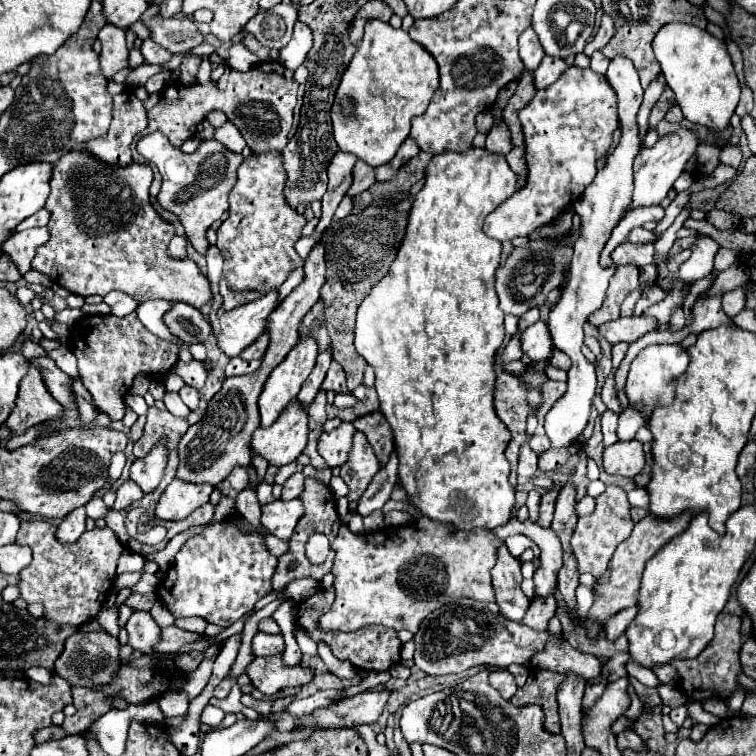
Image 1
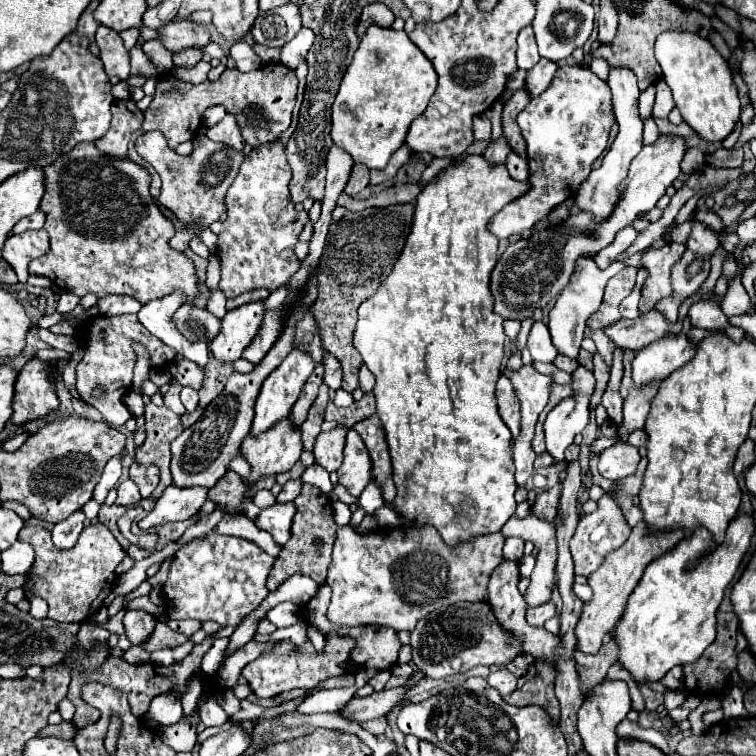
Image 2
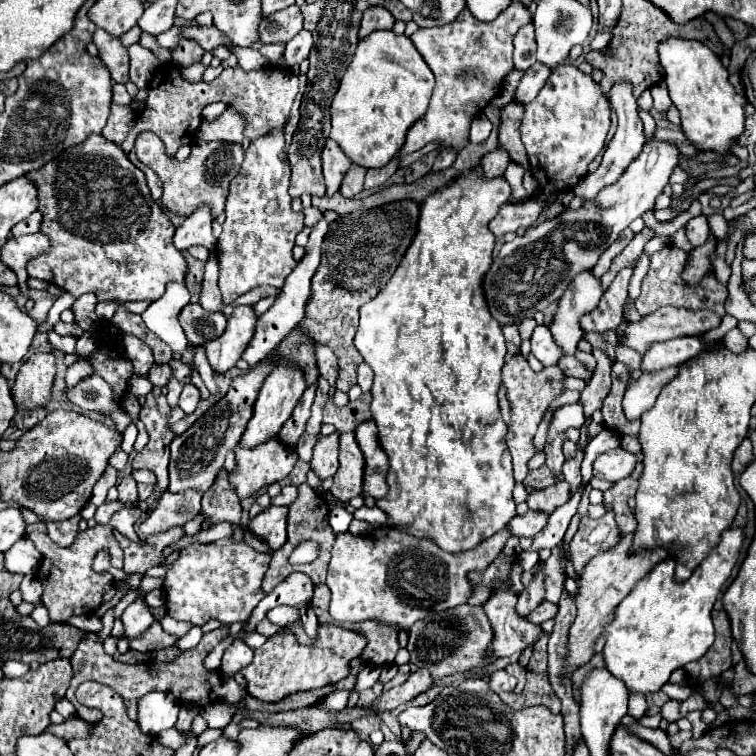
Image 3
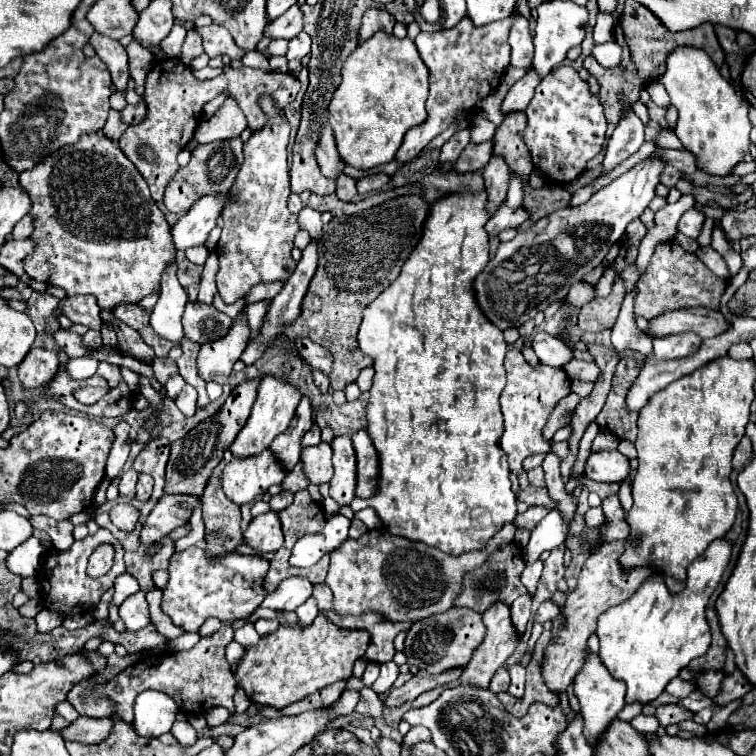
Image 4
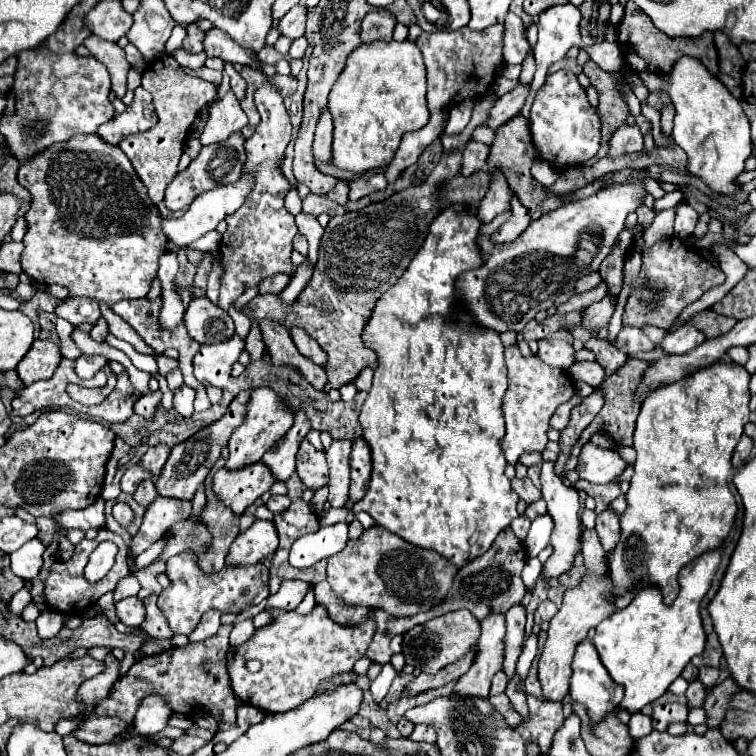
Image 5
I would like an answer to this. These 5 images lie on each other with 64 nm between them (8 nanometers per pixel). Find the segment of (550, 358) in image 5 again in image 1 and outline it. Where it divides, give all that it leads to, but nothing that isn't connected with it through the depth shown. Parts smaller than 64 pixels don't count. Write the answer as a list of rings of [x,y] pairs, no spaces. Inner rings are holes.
[[[540,320],[540,322],[532,324],[532,326],[528,326],[522,332],[520,346],[522,346],[522,352],[530,360],[546,360],[546,358],[550,358],[552,356],[552,340],[550,340],[546,324]]]

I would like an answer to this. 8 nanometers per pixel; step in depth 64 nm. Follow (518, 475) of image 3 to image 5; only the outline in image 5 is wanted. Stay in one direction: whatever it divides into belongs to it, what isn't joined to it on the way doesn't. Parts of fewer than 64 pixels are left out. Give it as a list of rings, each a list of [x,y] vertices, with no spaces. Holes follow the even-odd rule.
[[[516,344],[506,348],[504,360],[508,366],[508,390],[506,390],[504,404],[502,404],[504,420],[506,420],[506,436],[502,440],[502,450],[506,454],[508,464],[516,466],[522,454],[542,452],[546,448],[548,420],[562,402],[570,400],[570,396],[574,394],[574,386],[566,370],[552,368],[536,356],[524,358]]]

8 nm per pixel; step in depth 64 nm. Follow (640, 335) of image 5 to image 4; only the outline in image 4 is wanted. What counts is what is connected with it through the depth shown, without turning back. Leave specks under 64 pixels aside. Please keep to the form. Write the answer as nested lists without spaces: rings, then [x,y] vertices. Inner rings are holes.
[[[634,284],[634,288],[628,292],[628,296],[624,298],[618,322],[612,328],[612,344],[618,352],[630,348],[642,354],[650,354],[652,350],[652,338],[646,336],[638,336],[638,326],[634,322],[634,298],[638,294],[638,286]]]

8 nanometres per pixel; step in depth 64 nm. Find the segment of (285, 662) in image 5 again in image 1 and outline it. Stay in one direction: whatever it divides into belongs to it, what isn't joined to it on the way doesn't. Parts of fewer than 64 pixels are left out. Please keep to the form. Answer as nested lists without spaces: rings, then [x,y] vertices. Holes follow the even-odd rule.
[[[264,656],[264,658],[254,658],[250,666],[246,668],[252,684],[264,692],[266,696],[272,696],[280,688],[288,686],[304,686],[312,680],[312,670],[306,668],[304,664],[298,664],[294,668],[284,666],[282,656]]]

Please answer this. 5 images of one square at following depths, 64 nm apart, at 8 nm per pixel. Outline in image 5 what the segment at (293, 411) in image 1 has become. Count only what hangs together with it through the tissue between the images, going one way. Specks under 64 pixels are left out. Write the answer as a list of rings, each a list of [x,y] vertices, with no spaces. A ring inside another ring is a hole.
[[[254,462],[242,468],[222,468],[214,474],[214,492],[236,514],[242,514],[276,482],[264,462]]]

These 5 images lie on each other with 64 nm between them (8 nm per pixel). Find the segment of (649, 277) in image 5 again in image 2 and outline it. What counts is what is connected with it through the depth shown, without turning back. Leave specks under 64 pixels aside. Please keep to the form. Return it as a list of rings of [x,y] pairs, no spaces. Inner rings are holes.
[[[666,244],[664,248],[648,248],[642,254],[642,266],[650,270],[650,278],[646,280],[642,288],[642,300],[640,300],[640,312],[648,312],[654,308],[658,300],[664,296],[670,296],[670,268],[672,264],[682,256],[686,250],[686,244]]]

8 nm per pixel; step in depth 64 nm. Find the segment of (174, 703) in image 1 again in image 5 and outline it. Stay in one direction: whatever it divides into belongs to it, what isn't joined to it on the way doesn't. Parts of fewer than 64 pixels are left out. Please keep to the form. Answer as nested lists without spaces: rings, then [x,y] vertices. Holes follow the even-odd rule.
[[[146,696],[134,716],[132,728],[144,736],[144,738],[152,738],[154,734],[162,732],[172,716],[172,708],[166,704],[166,700],[156,698],[156,696]]]

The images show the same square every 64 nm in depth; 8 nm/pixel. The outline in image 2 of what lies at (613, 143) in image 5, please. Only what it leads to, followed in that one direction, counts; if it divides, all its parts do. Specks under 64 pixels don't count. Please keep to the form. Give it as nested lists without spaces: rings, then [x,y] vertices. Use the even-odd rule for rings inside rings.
[[[616,66],[610,68],[610,76],[608,76],[608,86],[612,90],[612,104],[614,104],[614,114],[616,114],[616,122],[620,126],[618,136],[614,140],[614,144],[610,146],[608,154],[602,160],[602,166],[598,170],[594,170],[590,174],[590,178],[580,186],[578,194],[574,196],[574,204],[582,210],[592,214],[592,222],[600,224],[604,220],[608,220],[616,208],[616,204],[622,198],[622,182],[628,176],[628,168],[630,162],[634,160],[634,156],[638,154],[638,150],[642,150],[642,120],[638,116],[638,78],[630,68],[624,66]]]

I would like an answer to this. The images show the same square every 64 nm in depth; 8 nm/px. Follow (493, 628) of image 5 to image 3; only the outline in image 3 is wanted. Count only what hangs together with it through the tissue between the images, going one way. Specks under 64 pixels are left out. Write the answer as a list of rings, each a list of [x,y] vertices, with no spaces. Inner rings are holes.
[[[502,580],[492,582],[492,594],[484,604],[484,610],[494,626],[494,654],[498,654],[498,658],[534,646],[544,634],[542,628],[530,624],[516,612],[516,602],[518,594],[512,586]]]

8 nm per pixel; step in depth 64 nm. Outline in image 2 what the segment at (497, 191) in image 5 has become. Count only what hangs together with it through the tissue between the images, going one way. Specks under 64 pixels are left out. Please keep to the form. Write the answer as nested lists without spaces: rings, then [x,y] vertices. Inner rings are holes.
[[[498,138],[498,140],[490,140],[484,156],[488,158],[488,162],[504,162],[506,156],[510,152],[510,146],[508,146],[508,140],[506,138]]]

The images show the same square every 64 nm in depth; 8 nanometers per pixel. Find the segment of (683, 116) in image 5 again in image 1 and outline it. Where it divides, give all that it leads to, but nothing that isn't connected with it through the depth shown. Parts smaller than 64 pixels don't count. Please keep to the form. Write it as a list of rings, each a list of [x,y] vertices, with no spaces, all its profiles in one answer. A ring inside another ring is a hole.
[[[670,22],[656,34],[652,46],[684,118],[714,130],[724,130],[730,124],[730,116],[740,100],[740,82],[736,78],[726,42],[698,26]]]

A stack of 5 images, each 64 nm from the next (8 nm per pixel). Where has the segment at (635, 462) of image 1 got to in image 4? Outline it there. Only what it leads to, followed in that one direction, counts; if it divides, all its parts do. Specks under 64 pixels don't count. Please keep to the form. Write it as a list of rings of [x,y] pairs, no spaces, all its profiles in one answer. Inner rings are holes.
[[[618,450],[590,454],[584,468],[590,480],[598,482],[622,482],[630,474],[630,460]]]

